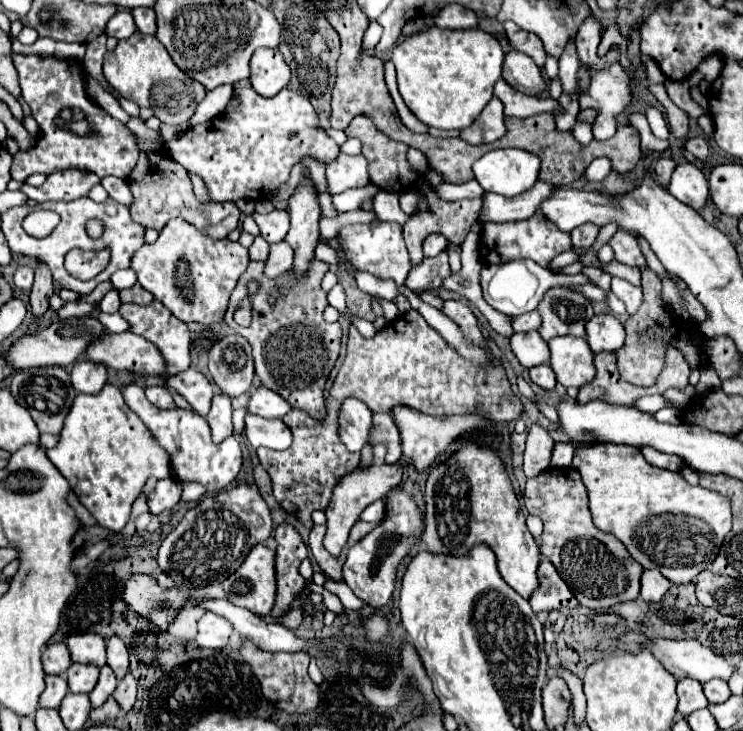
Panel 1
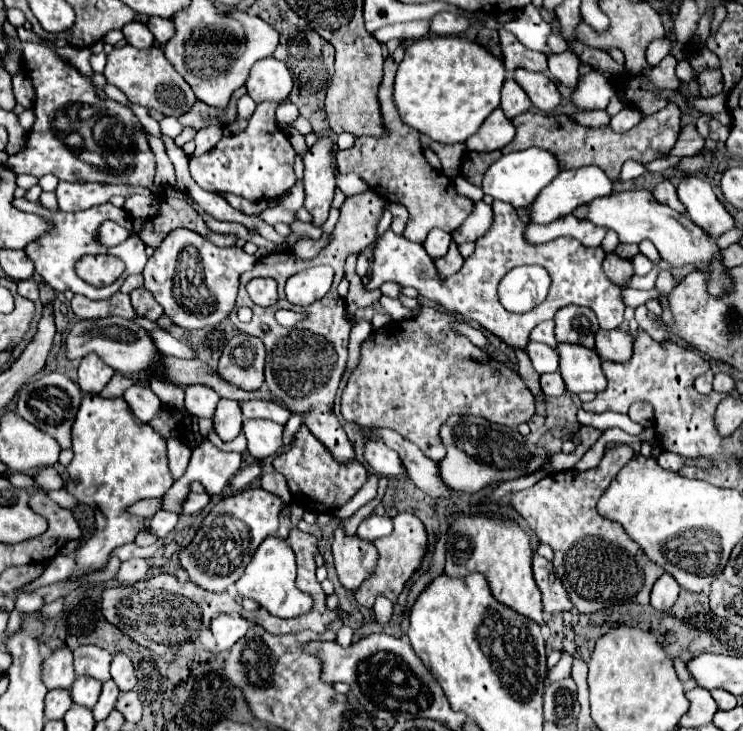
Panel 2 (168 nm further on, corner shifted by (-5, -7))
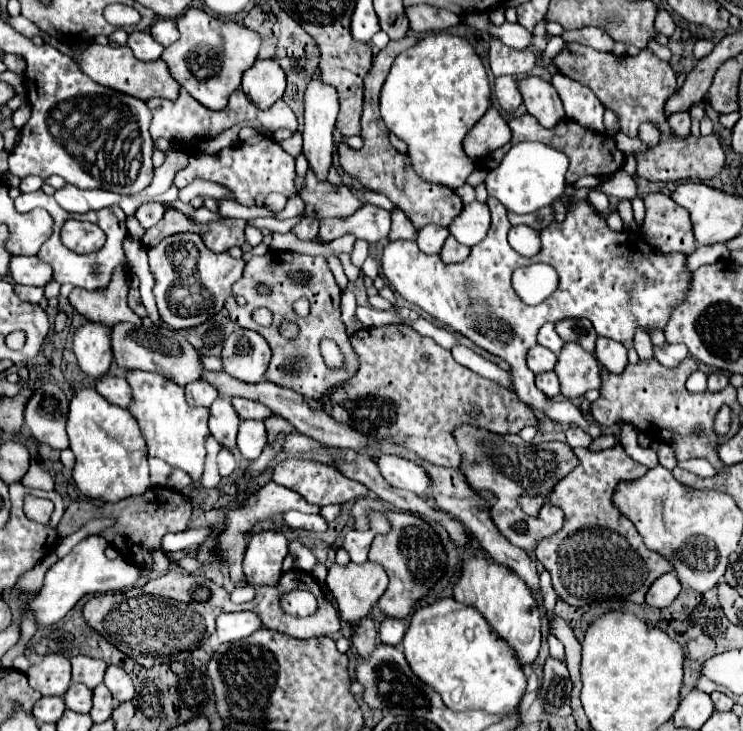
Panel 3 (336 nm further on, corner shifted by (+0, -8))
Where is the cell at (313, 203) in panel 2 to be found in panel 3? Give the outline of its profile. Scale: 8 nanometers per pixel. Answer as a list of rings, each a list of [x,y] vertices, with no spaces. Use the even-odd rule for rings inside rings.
[[[311,81],[307,91],[305,91],[305,131],[303,131],[303,153],[309,161],[309,167],[313,169],[315,177],[325,183],[329,167],[333,165],[333,129],[335,129],[335,119],[339,111],[339,101],[337,93],[333,87],[323,85],[321,81]]]

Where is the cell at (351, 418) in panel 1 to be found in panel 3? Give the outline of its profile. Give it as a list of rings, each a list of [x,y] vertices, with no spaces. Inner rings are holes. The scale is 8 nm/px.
[[[381,455],[375,459],[375,465],[379,467],[381,475],[385,477],[385,481],[393,487],[399,487],[399,489],[405,489],[405,491],[411,491],[419,497],[427,497],[429,495],[429,477],[427,473],[403,459],[403,457],[393,457],[393,455]]]

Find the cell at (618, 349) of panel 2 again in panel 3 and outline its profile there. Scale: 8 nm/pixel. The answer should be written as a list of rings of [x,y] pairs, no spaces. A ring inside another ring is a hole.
[[[599,337],[597,347],[595,347],[595,357],[597,361],[611,373],[623,373],[627,365],[627,349],[623,343]]]

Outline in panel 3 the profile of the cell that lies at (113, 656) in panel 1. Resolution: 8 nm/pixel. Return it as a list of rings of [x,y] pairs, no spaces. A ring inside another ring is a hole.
[[[109,665],[107,671],[105,671],[105,685],[109,687],[109,691],[113,693],[115,701],[119,701],[119,703],[129,701],[129,699],[133,699],[133,695],[135,695],[131,677],[123,671],[123,667]]]

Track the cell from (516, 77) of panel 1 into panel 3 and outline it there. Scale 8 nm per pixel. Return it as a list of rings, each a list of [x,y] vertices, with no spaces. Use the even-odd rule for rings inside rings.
[[[529,75],[517,83],[527,113],[539,119],[543,127],[553,127],[557,121],[565,117],[561,99],[557,99],[557,91],[553,91],[553,85],[541,77]]]

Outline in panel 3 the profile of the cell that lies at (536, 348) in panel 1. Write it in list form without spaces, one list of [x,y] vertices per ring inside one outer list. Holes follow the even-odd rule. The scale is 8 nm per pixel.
[[[535,345],[529,349],[527,353],[527,365],[533,373],[545,373],[545,371],[553,371],[557,363],[557,355],[553,351],[549,351],[547,347]]]

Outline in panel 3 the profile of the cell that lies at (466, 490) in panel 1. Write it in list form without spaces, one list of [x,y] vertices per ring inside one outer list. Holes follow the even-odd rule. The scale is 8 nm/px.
[[[475,551],[471,559],[463,561],[461,575],[453,585],[453,597],[465,605],[473,605],[491,623],[493,631],[503,637],[517,653],[521,665],[535,661],[541,645],[541,617],[537,601],[525,581],[517,577],[511,567],[491,561],[485,551]]]

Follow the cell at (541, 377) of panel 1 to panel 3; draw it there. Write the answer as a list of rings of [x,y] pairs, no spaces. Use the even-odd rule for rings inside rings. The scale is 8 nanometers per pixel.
[[[553,371],[549,373],[539,373],[535,377],[535,385],[547,395],[547,397],[557,397],[559,395],[559,381],[557,375]]]

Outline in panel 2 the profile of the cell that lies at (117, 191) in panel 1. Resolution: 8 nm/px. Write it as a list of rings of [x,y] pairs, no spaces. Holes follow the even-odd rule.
[[[128,196],[126,204],[124,204],[126,212],[132,214],[134,218],[142,218],[142,220],[150,220],[154,216],[158,216],[160,212],[160,202],[152,196]]]

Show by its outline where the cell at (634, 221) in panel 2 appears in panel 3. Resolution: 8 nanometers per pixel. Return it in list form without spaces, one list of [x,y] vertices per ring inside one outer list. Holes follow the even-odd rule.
[[[597,191],[589,193],[589,203],[591,203],[601,215],[607,215],[607,211],[609,211],[609,201],[607,201],[607,197],[605,197],[603,193],[597,193]]]

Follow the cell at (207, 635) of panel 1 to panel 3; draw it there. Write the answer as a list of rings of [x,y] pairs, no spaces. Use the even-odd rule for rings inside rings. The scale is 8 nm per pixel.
[[[241,611],[241,613],[221,613],[217,617],[217,627],[215,633],[221,643],[237,641],[243,637],[249,637],[261,627],[261,619],[253,615],[251,611]]]

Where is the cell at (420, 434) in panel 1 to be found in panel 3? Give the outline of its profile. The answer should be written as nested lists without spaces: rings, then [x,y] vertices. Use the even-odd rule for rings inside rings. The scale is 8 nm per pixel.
[[[461,423],[453,429],[453,437],[457,447],[461,449],[461,465],[459,473],[465,475],[465,481],[475,491],[491,491],[499,499],[499,511],[497,511],[497,523],[509,523],[509,525],[497,525],[499,533],[505,535],[511,543],[525,549],[527,553],[533,553],[535,543],[543,537],[549,537],[557,533],[563,527],[565,515],[559,507],[543,505],[537,519],[527,517],[519,509],[519,495],[547,495],[551,487],[571,473],[579,459],[575,457],[573,449],[567,443],[525,443],[519,435],[497,435],[491,431],[485,431],[471,423]]]

